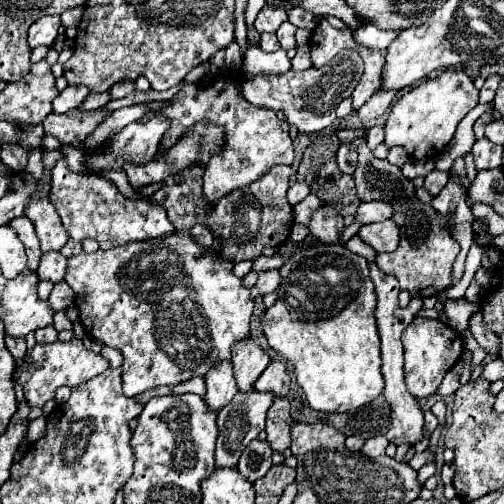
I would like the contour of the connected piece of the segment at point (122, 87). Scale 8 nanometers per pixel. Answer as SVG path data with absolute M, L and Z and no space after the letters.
M125 79L116 84L114 84L110 89L109 93L111 95L112 100L121 99L130 94L135 90L134 81Z

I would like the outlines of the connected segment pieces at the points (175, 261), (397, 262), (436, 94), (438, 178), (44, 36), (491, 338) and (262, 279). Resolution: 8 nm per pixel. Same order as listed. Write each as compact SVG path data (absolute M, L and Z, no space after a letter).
M184 231L162 239L138 241L138 247L132 242L108 251L100 249L92 255L80 253L68 259L66 283L76 293L80 323L90 337L100 339L104 345L122 353L122 391L126 397L162 385L178 385L194 375L204 377L210 371L210 365L230 359L234 343L250 339L250 317L254 307L250 291L242 287L242 279L232 275L232 261L224 261L214 253L196 259L204 251L206 249Z
M362 145L358 151L358 167L354 171L356 191L360 201L382 201L390 203L394 209L392 221L400 227L400 245L394 253L378 255L376 263L382 273L390 273L398 279L400 289L410 291L412 297L432 297L440 291L444 291L452 279L452 263L460 251L460 245L450 237L448 229L444 227L442 215L434 211L434 207L422 203L416 197L416 187L410 179L406 179L400 171L400 167L388 163L386 159L376 159L374 153Z
M446 69L438 77L428 79L404 93L396 105L390 109L384 125L384 143L388 147L400 145L408 151L412 159L436 157L452 141L458 123L478 105L478 89L470 75L462 69Z
M432 171L432 173L428 173L426 175L426 179L424 179L424 189L428 191L428 193L432 193L432 195L438 195L440 193L440 189L446 185L446 181L448 181L448 175L444 173L444 171Z
M46 15L42 19L38 19L36 23L32 23L30 31L28 31L28 45L34 49L38 45L48 45L52 47L56 35L58 35L58 27L60 27L60 17L58 15Z
M480 311L470 319L470 333L472 333L474 339L480 343L480 347L486 351L486 355L494 355L496 359L500 357L498 337L482 323L482 313L480 313Z
M276 269L272 271L264 271L262 275L258 275L258 281L256 281L256 287L260 291L260 295L268 295L272 291L276 291L280 285L280 275Z

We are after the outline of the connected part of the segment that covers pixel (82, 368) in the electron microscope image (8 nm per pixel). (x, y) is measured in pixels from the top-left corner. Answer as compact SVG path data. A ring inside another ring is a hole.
M70 339L70 341L54 341L54 343L36 343L36 347L32 349L30 357L26 363L22 363L16 371L14 371L14 379L18 379L24 387L24 395L26 401L30 403L30 407L38 405L42 407L48 399L54 397L54 391L62 385L68 387L76 387L96 375L100 375L102 371L108 369L108 359L104 359L98 353L88 351L80 339ZM26 379L26 383L24 383Z

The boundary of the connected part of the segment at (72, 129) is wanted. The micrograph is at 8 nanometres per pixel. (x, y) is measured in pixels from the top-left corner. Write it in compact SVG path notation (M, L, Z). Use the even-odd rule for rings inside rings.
M74 109L64 115L56 115L56 113L46 115L42 127L46 135L54 135L60 143L74 143L76 139L84 139L86 135L90 135L104 117L106 113L102 113L102 109L90 113Z

